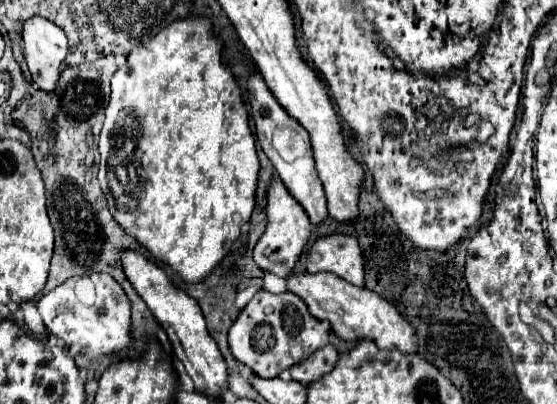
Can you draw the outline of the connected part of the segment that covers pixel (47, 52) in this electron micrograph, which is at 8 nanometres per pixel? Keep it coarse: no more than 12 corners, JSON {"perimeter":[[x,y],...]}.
{"perimeter":[[33,16],[21,40],[33,84],[49,92],[67,56],[65,32]]}

